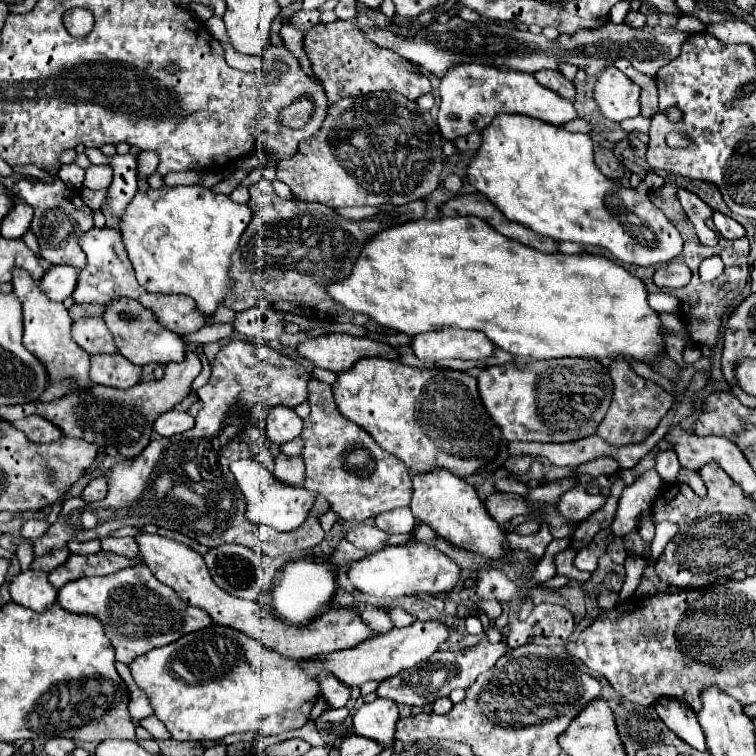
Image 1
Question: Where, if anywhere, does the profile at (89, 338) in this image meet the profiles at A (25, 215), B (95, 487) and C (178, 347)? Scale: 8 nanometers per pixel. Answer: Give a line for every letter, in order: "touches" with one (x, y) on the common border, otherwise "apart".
A: apart
B: apart
C: touches (111, 333)

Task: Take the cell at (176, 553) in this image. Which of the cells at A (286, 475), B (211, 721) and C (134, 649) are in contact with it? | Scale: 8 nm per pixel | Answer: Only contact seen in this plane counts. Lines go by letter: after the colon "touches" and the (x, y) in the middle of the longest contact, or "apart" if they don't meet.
A: apart
B: touches (257, 640)
C: touches (176, 593)

